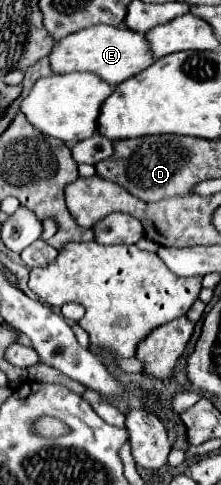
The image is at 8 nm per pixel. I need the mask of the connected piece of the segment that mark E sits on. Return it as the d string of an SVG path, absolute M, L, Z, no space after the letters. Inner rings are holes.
M90 26L80 32L68 34L66 38L58 40L50 54L50 64L56 74L66 74L66 72L94 72L102 80L118 86L124 80L136 76L138 72L146 70L148 66L154 64L154 56L150 50L150 44L144 34L132 32L126 26Z

